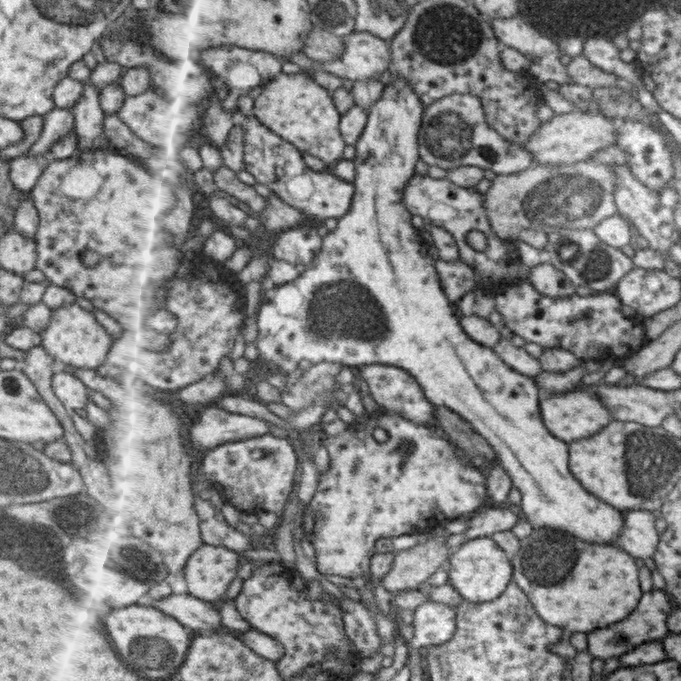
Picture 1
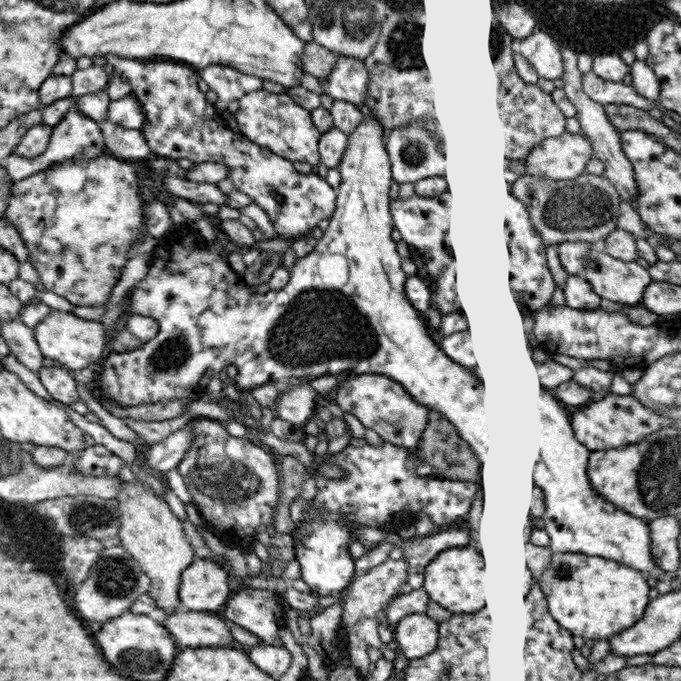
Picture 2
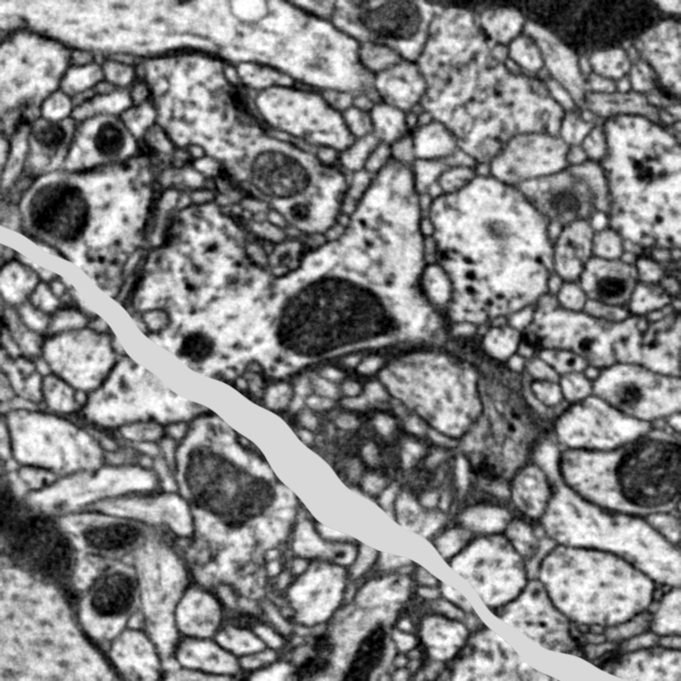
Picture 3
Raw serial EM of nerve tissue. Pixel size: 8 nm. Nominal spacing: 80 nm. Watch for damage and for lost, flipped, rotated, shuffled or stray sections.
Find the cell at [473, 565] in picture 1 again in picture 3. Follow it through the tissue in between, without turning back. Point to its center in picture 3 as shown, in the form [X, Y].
[486, 571]

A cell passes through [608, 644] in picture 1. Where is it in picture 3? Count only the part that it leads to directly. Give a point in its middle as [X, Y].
[678, 613]

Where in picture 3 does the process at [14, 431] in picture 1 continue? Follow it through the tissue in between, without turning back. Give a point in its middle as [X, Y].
[42, 439]

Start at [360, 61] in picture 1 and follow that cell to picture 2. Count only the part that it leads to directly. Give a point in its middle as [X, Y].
[349, 80]

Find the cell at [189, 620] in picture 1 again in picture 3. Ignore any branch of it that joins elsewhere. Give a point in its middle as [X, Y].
[209, 658]

